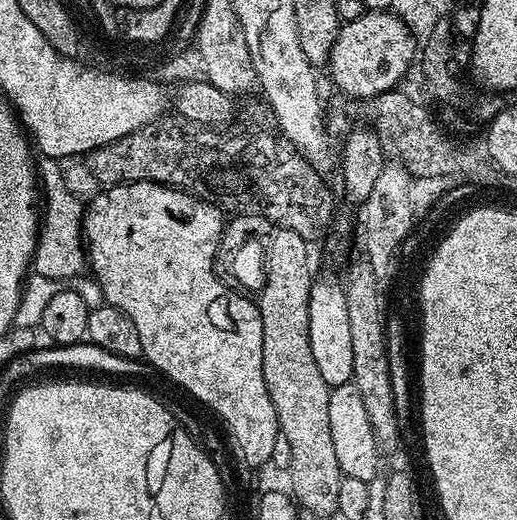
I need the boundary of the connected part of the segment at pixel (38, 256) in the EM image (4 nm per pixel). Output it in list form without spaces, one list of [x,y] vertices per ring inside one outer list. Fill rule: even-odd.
[[[42,157],[38,181],[43,209],[38,227],[37,248],[31,263],[34,273],[58,282],[76,279],[87,266],[84,247],[84,201],[69,188],[58,159]]]

